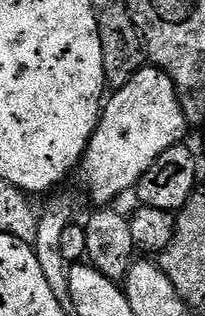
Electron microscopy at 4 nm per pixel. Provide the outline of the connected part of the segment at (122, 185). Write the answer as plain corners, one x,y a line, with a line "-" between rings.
142,67
127,85
116,88
112,94
104,104
101,119
79,164
79,175
81,171
81,179
87,183
89,195
97,205
112,204
109,202
124,191
132,192
157,158
184,140
181,138
187,130
175,85
158,67

